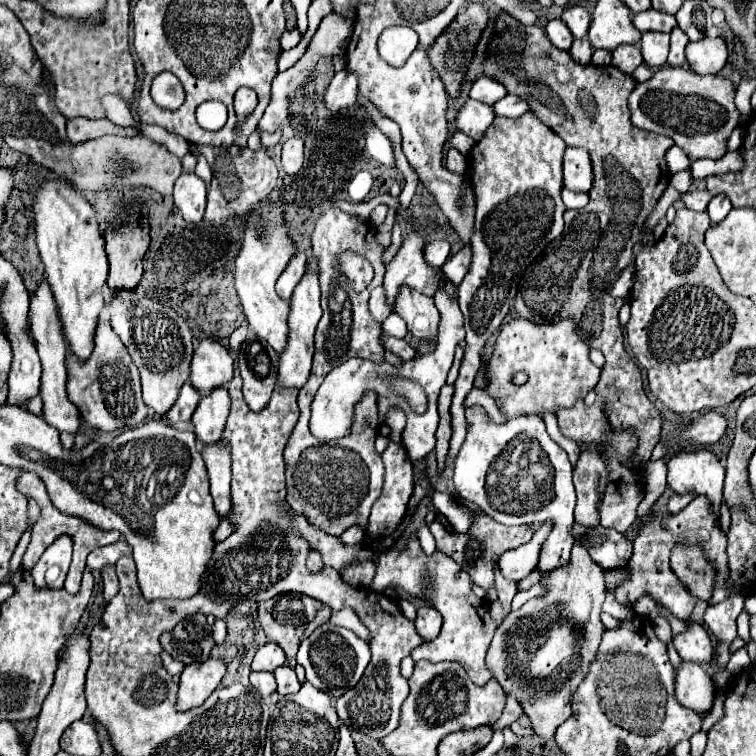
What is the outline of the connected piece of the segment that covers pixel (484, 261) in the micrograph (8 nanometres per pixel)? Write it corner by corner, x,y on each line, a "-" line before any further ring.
525,112
519,120
497,116
467,156
469,182
475,192
477,212
471,236
471,266
463,282
457,286
457,302
465,316
467,346
453,386
451,458
459,452
467,432
463,400
473,388
475,374
481,366
481,350
487,338
499,330
503,318
513,306
525,268
543,252
549,240
555,240
563,232
563,214
567,210
561,200
565,148
567,144
553,130
537,120
533,112

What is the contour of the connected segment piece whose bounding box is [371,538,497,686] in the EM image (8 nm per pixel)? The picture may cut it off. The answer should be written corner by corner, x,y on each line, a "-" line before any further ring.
411,538
407,548
383,550
377,556
377,574
373,578
371,588
375,592
383,592
385,588
399,588
399,586
413,596
439,596
439,612
443,616
441,634
435,640
413,648
411,658
415,662
455,660
461,666
465,666
465,672
471,678
471,682
475,682
477,686
483,686
491,678
491,672
485,666
485,654
497,624
493,622
489,614
489,602
485,598
477,598
471,592
469,574
457,562
453,562
449,556
443,556
441,552
427,556
421,550
419,540

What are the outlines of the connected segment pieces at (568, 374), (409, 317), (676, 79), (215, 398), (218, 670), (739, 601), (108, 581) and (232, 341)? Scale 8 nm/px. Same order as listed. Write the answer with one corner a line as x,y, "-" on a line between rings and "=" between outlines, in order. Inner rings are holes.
519,316
509,320
497,336
487,364
485,392
499,402
499,410
507,420
523,414
557,414
557,408
573,408
573,404
583,400
597,386
599,374
601,368
589,360
589,344
585,344
585,340
577,334
573,318
553,324
533,324
-
517,372
527,374
525,384
513,382
=
403,288
401,294
397,296
395,312
405,320
409,332
421,342
433,342
437,338
441,314
435,308
433,298
=
661,66
649,80
637,84
631,92
631,122
637,128
673,138
691,162
701,158
719,160
727,152
727,140
733,128
741,122
741,112
737,112
735,106
735,93
733,82
721,74
699,76
681,66
=
225,386
215,388
199,402
193,414
193,424
195,424
195,436
203,444
219,440
229,416
229,408
231,408
231,400
=
209,656
209,660
201,664
185,666
179,680
177,708
187,710
193,706
201,706
219,686
225,672
227,672
227,664
221,658
213,658
213,656
=
733,596
721,604
715,604
715,606
709,606
705,610
705,624
709,626
709,630
715,634
717,638
717,646
715,646
715,656
713,656
713,662
719,666
719,668
725,668
729,658
731,658
731,652
729,652
729,646
733,644
733,640
737,638
737,626
735,626
735,620
737,616
741,614
743,610
743,598
741,596
=
105,566
101,570
101,578
103,578
103,600
109,602
115,594
117,594
117,588
119,588
119,582
117,582
117,574
115,574
115,566
=
241,324
241,326
229,336
229,346
231,346
231,350
237,350
239,344
241,344
245,338
247,338
247,324

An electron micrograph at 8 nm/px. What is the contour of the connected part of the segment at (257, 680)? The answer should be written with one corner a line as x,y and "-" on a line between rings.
251,672
249,680
251,680
251,686
253,686
257,692
261,692
263,698
267,698
269,694
273,694
275,688
277,688
275,676
273,676
271,672

